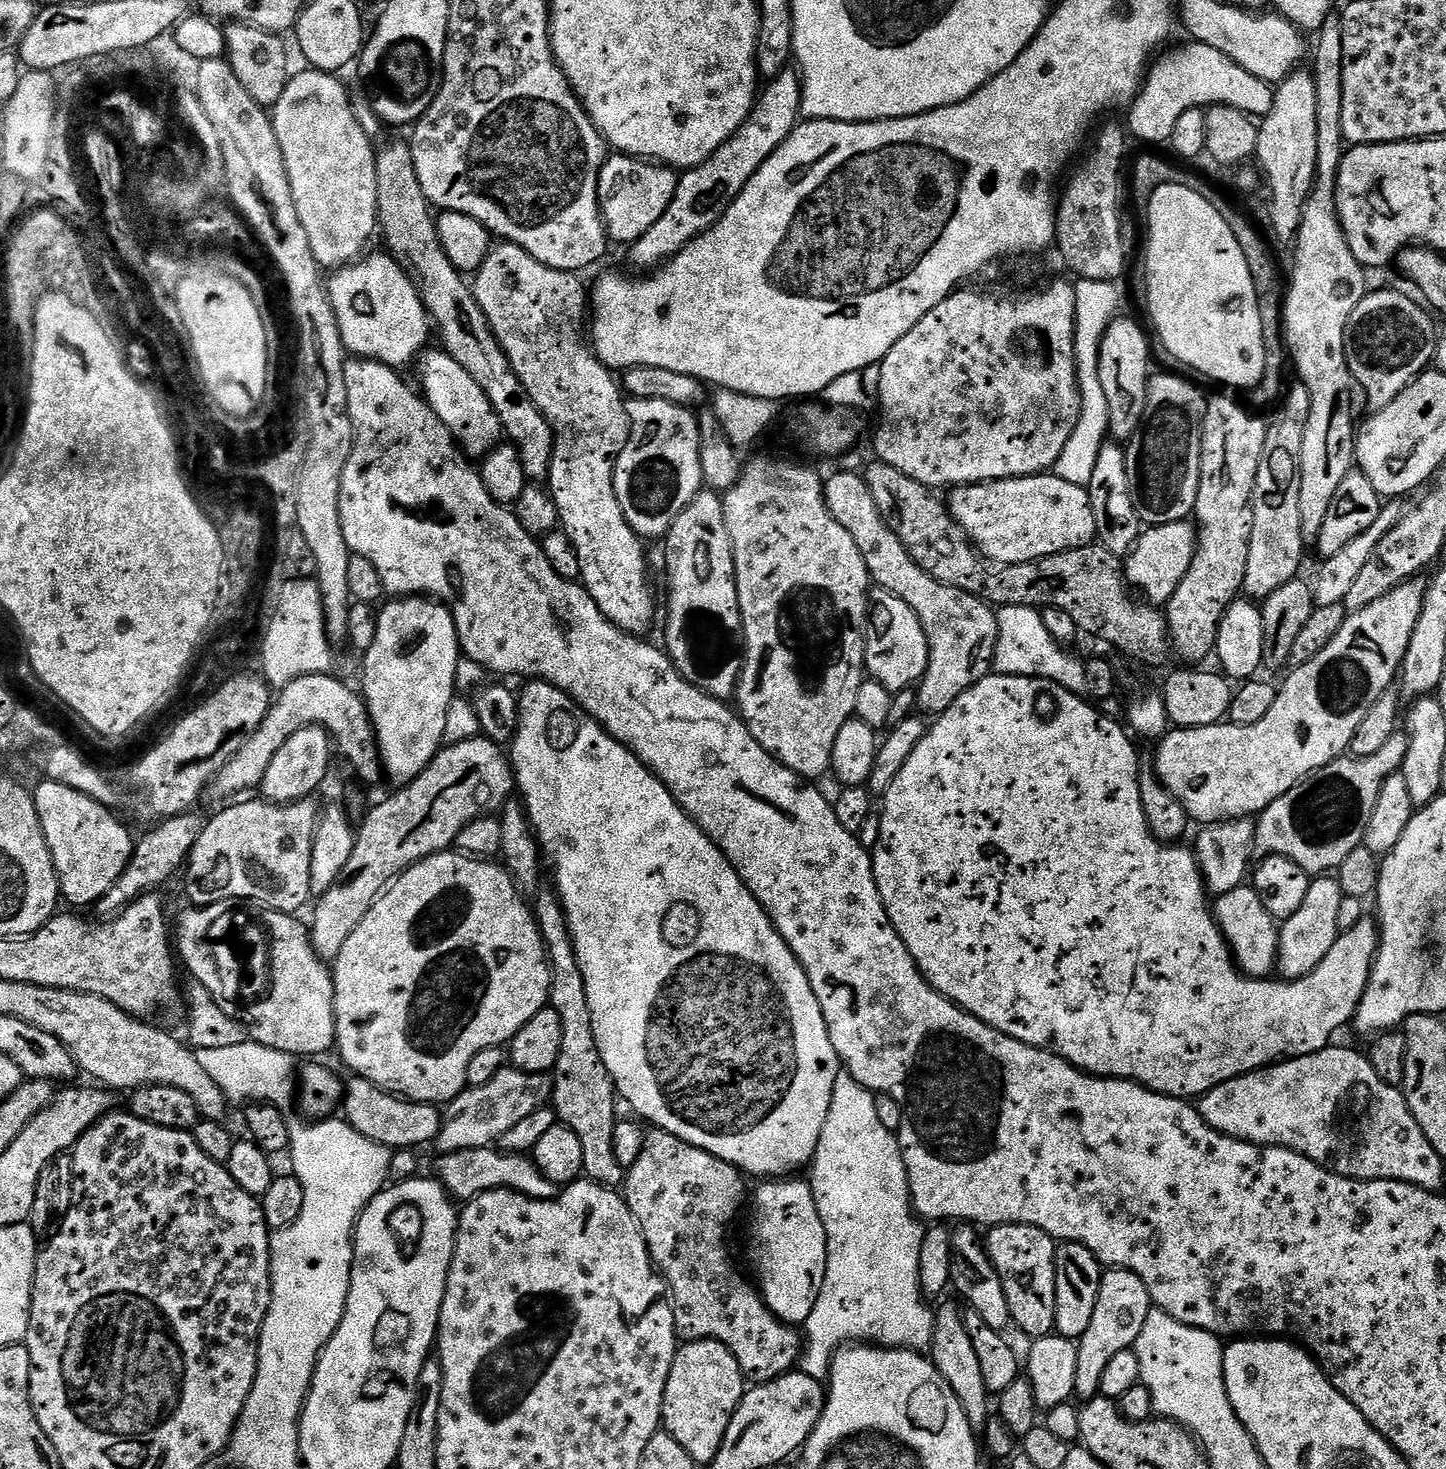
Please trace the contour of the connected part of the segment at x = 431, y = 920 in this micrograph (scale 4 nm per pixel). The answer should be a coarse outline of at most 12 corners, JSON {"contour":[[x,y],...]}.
{"contour":[[503,863],[410,866],[334,962],[344,1064],[447,1105],[548,1003]]}

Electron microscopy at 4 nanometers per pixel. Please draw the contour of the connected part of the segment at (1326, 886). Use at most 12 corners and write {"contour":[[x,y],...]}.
{"contour":[[1315,877],[1279,925],[1279,975],[1300,980],[1342,929],[1340,881]]}

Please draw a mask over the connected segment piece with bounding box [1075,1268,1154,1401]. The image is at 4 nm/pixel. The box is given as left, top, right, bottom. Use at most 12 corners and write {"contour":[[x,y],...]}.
{"contour":[[1125,1268],[1101,1275],[1076,1345],[1075,1395],[1100,1395],[1102,1373],[1133,1347],[1154,1310]]}

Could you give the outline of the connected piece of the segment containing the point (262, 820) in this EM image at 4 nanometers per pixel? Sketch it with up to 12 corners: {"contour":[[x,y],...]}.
{"contour":[[244,798],[186,861],[196,906],[299,913],[322,811]]}

